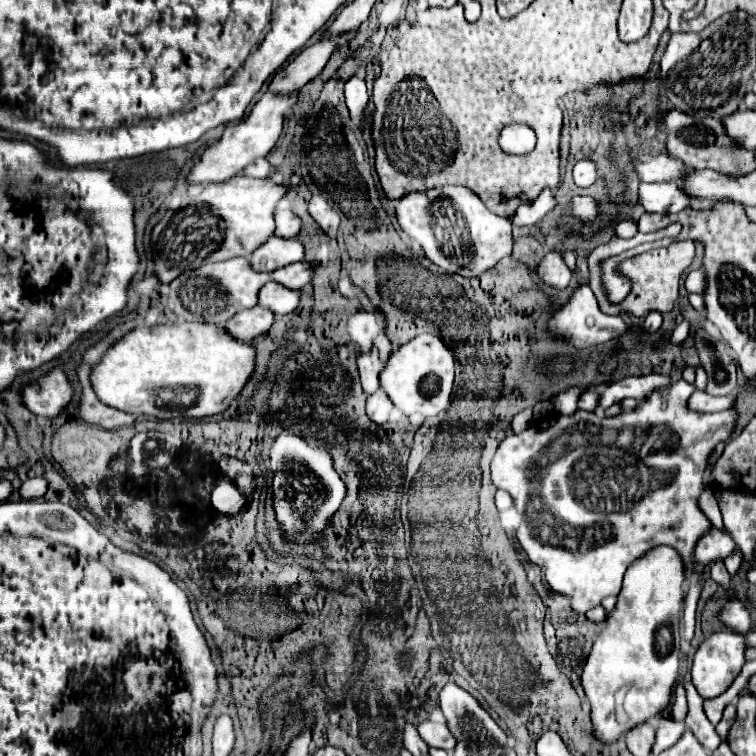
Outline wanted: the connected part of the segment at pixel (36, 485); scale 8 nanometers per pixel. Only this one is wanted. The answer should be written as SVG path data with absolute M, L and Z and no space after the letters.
M30 478L20 486L18 492L20 492L22 500L34 500L38 496L44 496L46 488L48 488L48 482L44 478Z

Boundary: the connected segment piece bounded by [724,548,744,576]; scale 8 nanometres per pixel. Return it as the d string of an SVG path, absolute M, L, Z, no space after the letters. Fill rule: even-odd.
M736 548L736 552L734 552L732 556L728 556L728 560L724 560L726 570L728 570L732 576L736 576L736 572L738 572L740 566L742 566L742 562L744 562L744 556L742 556L740 548Z

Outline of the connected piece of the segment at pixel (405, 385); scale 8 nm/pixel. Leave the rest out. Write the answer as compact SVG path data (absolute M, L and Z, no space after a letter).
M420 334L408 344L394 350L380 372L380 386L392 400L392 404L406 416L436 416L450 404L450 392L454 382L454 356L440 336Z

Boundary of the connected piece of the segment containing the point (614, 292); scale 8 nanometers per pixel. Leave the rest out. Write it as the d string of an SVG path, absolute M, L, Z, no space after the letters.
M627 250L617 256L606 259L602 263L602 282L606 292L608 292L608 298L612 302L620 302L622 298L626 298L626 294L632 288L632 282L626 276L621 276L617 270L624 260L631 257L633 256L630 256L630 250Z

